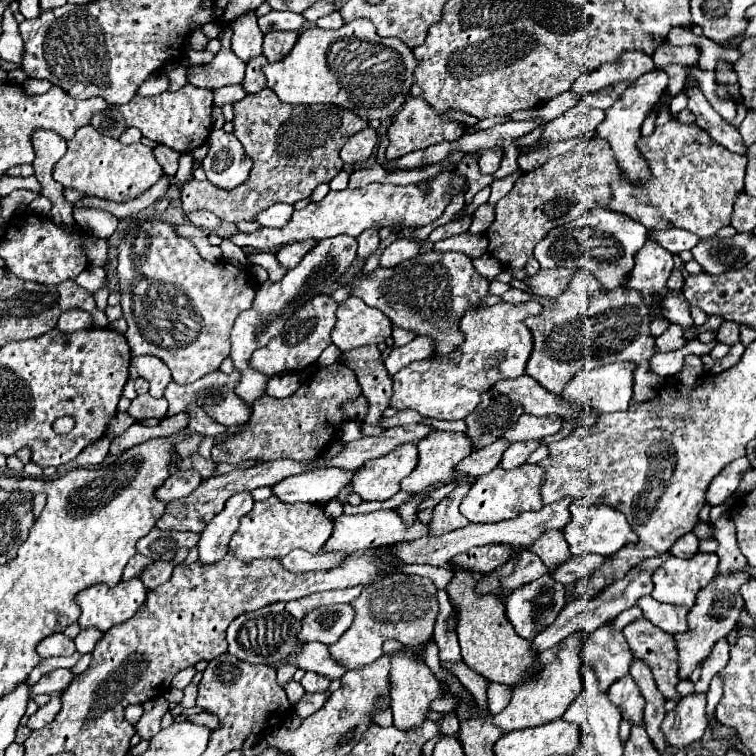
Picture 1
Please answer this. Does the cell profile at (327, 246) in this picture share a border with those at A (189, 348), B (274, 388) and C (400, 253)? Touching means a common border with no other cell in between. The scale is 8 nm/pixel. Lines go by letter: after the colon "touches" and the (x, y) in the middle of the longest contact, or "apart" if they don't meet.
A: touches (236, 319)
B: touches (265, 385)
C: apart

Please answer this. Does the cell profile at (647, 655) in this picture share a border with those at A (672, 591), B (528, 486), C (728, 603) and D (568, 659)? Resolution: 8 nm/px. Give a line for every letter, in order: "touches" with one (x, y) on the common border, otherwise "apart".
A: apart
B: apart
C: touches (677, 656)
D: apart

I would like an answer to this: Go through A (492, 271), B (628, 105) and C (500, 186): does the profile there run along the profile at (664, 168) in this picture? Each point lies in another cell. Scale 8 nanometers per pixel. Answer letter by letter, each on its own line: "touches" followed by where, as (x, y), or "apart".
A: touches (497, 259)
B: touches (620, 169)
C: touches (509, 190)

